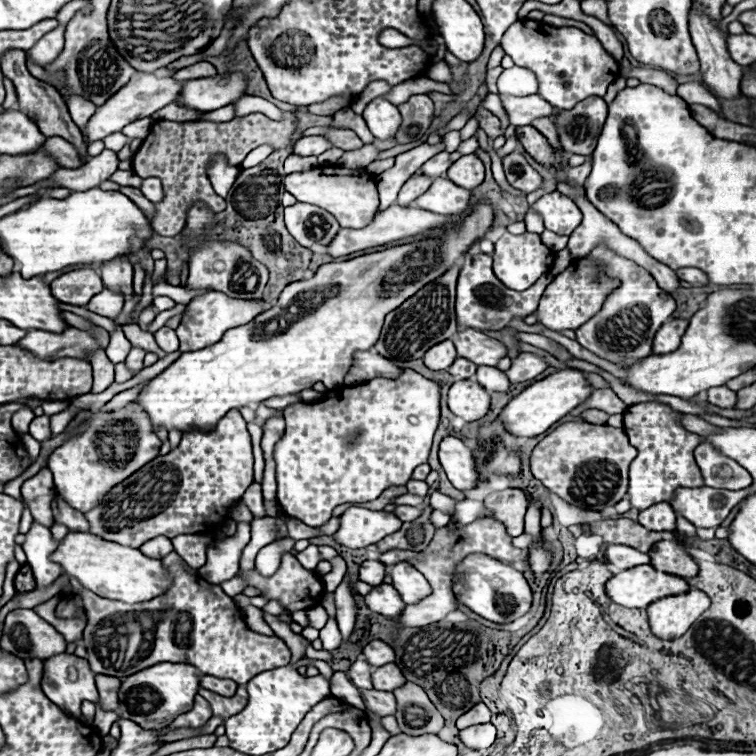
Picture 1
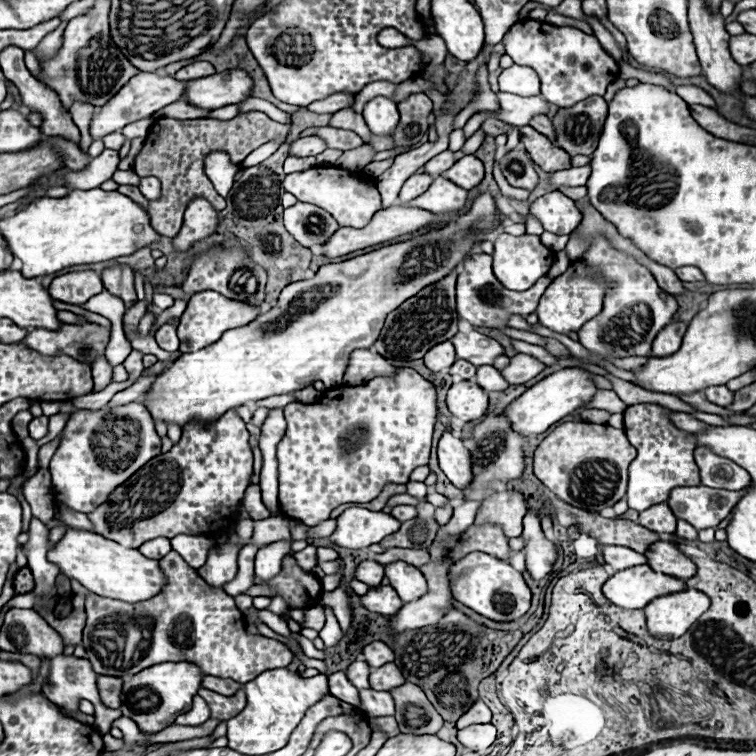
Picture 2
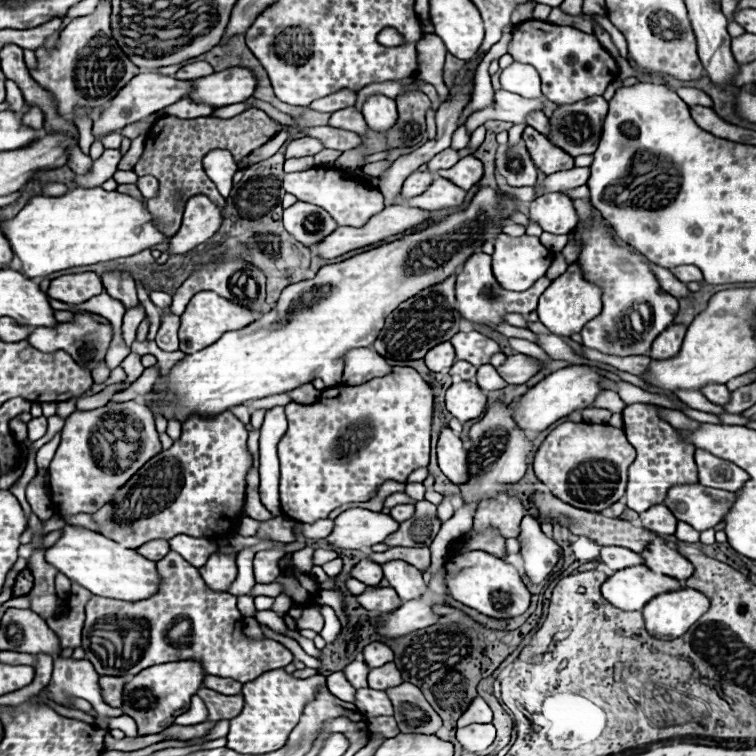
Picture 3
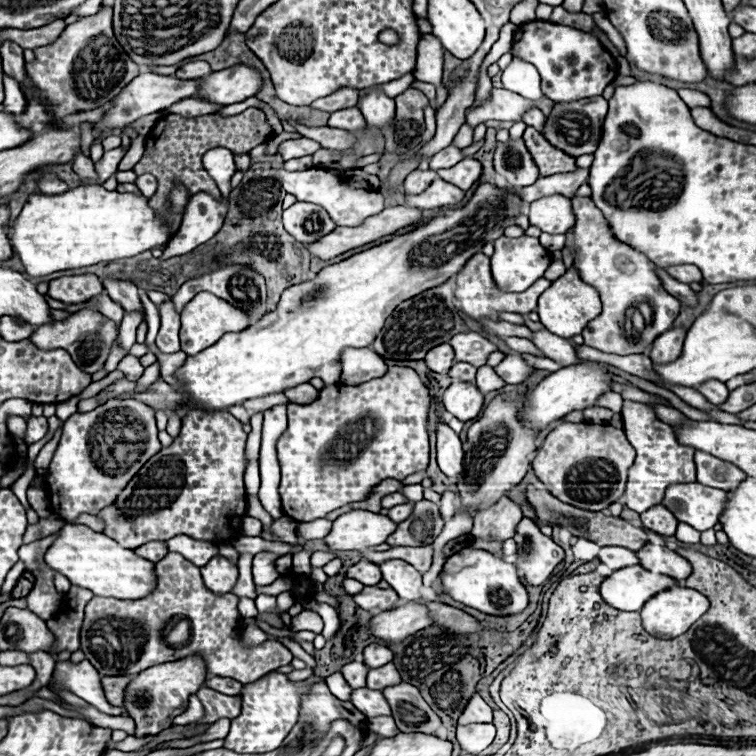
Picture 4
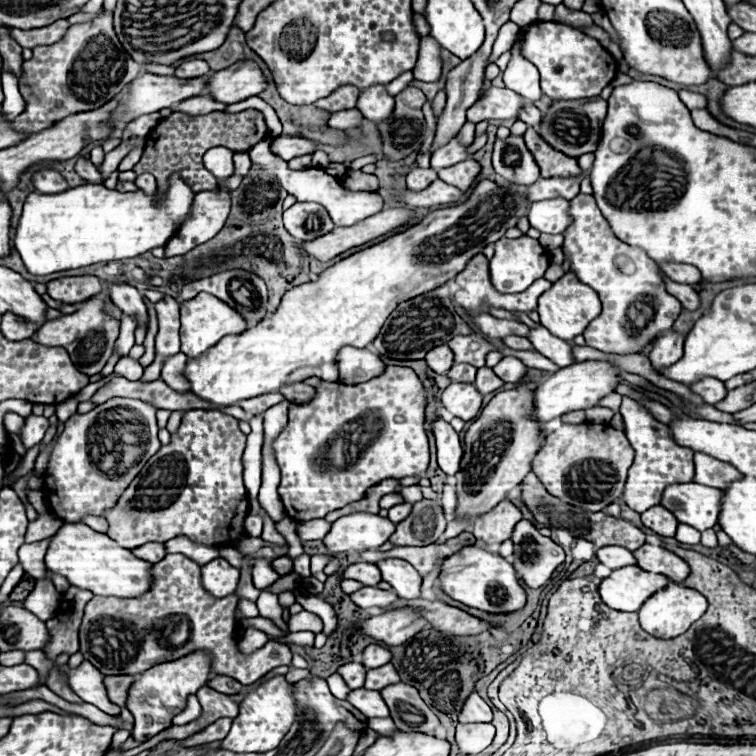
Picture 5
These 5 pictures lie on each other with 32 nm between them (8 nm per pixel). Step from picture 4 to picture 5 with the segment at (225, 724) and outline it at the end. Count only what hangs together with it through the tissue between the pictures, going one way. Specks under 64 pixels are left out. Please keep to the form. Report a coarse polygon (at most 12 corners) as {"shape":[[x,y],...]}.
{"shape":[[220,718],[202,732],[182,740],[184,746],[222,740],[232,718]]}

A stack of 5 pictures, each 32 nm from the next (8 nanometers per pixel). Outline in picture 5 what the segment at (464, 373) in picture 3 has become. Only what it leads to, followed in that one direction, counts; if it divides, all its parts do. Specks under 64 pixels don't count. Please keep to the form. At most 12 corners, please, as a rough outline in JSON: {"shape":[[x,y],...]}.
{"shape":[[452,366],[450,382],[474,382],[472,366]]}

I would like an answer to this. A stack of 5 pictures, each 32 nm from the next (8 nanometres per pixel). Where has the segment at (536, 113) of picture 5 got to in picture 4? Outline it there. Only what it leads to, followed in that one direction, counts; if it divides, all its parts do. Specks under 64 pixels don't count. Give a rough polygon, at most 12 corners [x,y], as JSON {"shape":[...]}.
{"shape":[[538,108],[526,110],[522,122],[542,130],[544,114]]}

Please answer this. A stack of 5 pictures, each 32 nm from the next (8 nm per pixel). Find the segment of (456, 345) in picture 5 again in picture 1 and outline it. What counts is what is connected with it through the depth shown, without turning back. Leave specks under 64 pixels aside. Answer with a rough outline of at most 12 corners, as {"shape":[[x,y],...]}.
{"shape":[[478,330],[458,332],[458,358],[496,366],[506,346]]}

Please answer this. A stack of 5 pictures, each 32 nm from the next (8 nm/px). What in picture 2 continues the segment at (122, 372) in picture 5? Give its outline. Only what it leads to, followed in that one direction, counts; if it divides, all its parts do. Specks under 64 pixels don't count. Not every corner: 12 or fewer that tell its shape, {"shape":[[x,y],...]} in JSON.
{"shape":[[132,350],[122,364],[130,374],[136,380],[142,374],[142,354]]}

